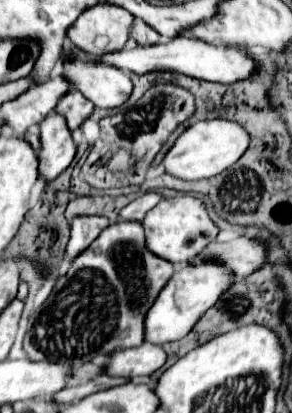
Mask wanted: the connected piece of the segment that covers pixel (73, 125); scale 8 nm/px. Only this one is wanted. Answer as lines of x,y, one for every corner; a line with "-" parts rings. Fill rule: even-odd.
66,92
66,96
59,101
56,112
66,116
68,128
73,131
84,122
86,116
90,116
90,112
86,112
86,110
92,110
92,108
94,108
94,104
84,100
84,96
80,92

